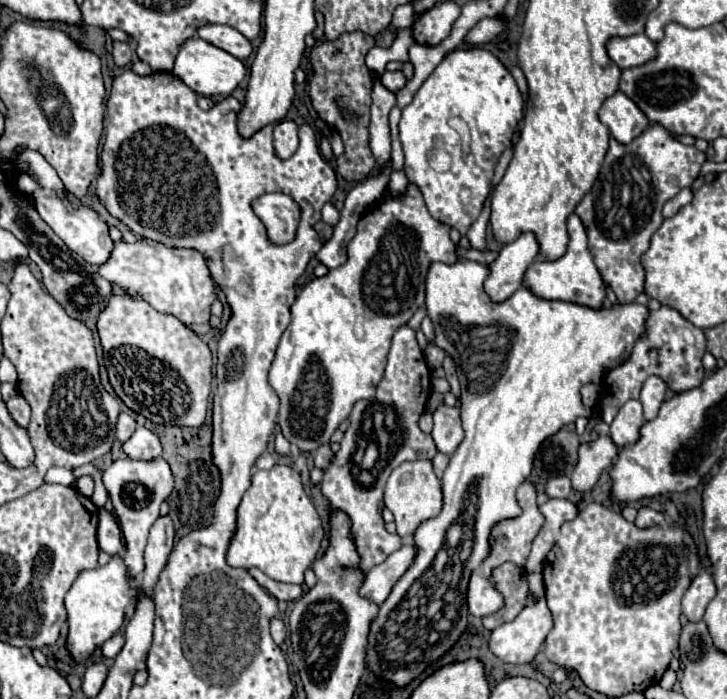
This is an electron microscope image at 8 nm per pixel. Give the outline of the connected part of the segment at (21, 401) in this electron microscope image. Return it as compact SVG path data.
M16 395L6 405L8 405L8 411L10 411L10 415L12 415L16 423L21 427L27 428L31 417L31 408L28 405L28 401L22 395Z

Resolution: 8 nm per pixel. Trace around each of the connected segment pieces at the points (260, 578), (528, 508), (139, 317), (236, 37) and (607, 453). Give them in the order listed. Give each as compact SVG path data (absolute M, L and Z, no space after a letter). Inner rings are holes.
M248 569L248 573L258 581L260 587L266 589L266 593L270 593L278 601L296 601L298 597L302 597L302 587L300 585L278 583L278 581L270 579L268 575L264 575L260 569Z
M526 481L522 487L520 487L520 507L522 507L522 515L516 517L516 519L508 519L508 521L502 521L494 527L492 535L490 535L490 545L492 545L492 551L490 551L490 557L482 563L482 575L490 577L492 571L506 563L506 561L514 561L514 565L524 565L526 563L526 557L530 553L530 545L534 541L534 537L538 535L538 531L542 529L542 523L544 523L544 517L542 513L538 511L538 505L536 505L536 489L530 481Z
M112 295L98 317L108 377L118 397L158 425L200 427L212 391L212 353L182 321L158 313L142 299Z
M204 25L198 29L198 37L228 51L238 59L248 59L252 55L250 41L230 25Z
M598 437L592 443L580 445L578 455L580 457L570 475L570 481L578 493L584 493L598 481L602 471L614 463L618 447L612 443L610 437Z

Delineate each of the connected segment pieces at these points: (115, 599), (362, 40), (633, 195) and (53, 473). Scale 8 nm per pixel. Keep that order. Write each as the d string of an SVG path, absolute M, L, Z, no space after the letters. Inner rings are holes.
M114 555L106 565L96 569L84 569L78 573L66 595L66 611L68 611L68 651L76 661L84 661L96 647L100 647L106 639L110 639L124 623L126 607L130 605L130 597L126 595L130 589L128 571L122 555Z
M354 31L354 33L344 33L336 41L324 41L322 45L314 47L310 55L314 67L314 79L310 83L312 105L318 117L324 121L332 121L330 125L340 133L344 141L344 153L336 157L336 165L338 165L338 173L352 183L360 183L376 169L376 161L368 145L372 77L364 63L364 57L372 47L374 47L374 37L362 31Z
M650 123L650 127L628 145L610 139L610 149L600 175L574 213L584 223L588 249L604 281L616 293L618 303L632 303L636 295L644 291L644 269L640 257L646 253L652 233L664 221L662 205L694 183L704 161L706 155L702 151L682 145L672 133L656 123Z
M60 467L50 469L48 475L46 475L46 481L48 481L48 483L60 483L60 485L66 485L66 487L76 485L76 481L72 481L72 479L76 479L74 473L70 473L70 471L66 471L66 469L60 469Z

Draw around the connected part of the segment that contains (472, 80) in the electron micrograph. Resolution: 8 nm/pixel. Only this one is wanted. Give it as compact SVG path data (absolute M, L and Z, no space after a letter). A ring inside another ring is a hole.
M482 47L456 49L448 53L416 91L412 103L402 109L398 139L404 151L404 173L408 181L414 183L424 195L426 207L432 217L460 231L464 247L468 247L466 231L476 221L484 207L484 201L490 195L498 159L504 149L512 145L512 135L522 117L524 99L514 77L488 49ZM450 117L460 117L470 127L472 151L466 159L462 157L460 135L448 125ZM432 151L444 151L450 155L448 171L436 171L430 167ZM462 187L468 187L472 191L470 203L460 201Z

